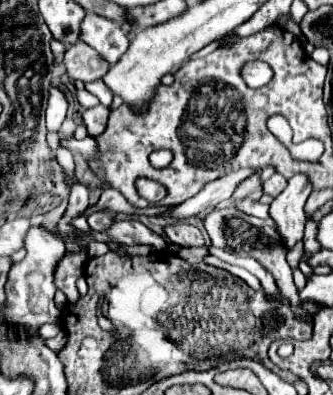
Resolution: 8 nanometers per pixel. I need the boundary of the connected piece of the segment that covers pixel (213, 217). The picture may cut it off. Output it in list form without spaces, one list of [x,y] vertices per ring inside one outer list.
[[[223,209],[223,211],[211,211],[205,217],[205,229],[207,229],[207,233],[211,237],[211,243],[215,247],[221,247],[225,251],[233,251],[235,255],[241,255],[241,257],[257,259],[275,277],[281,293],[291,301],[291,309],[295,311],[295,315],[311,319],[311,315],[301,309],[301,299],[297,295],[297,287],[295,287],[293,277],[291,277],[291,267],[285,259],[287,255],[285,255],[283,239],[279,235],[273,219],[257,219],[257,217],[249,217],[249,215],[241,213],[239,209]]]

